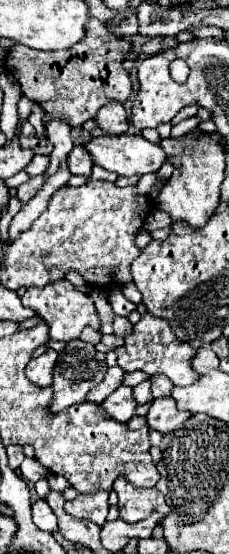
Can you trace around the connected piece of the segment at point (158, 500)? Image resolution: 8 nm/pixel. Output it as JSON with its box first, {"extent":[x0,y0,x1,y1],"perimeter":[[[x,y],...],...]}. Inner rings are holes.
{"extent":[113,476,169,522],"perimeter":[[[125,476],[117,478],[113,490],[119,496],[119,518],[125,522],[137,522],[147,518],[151,512],[169,514],[169,506],[165,504],[165,496],[157,488],[137,488],[127,482]]]}

